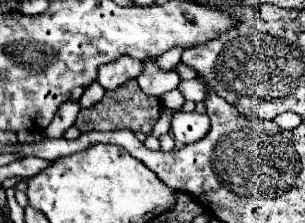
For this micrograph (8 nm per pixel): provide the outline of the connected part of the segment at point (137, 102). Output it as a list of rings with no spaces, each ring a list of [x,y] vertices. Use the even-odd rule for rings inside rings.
[[[131,80],[127,86],[115,90],[115,92],[105,92],[103,100],[99,104],[95,104],[93,108],[81,110],[77,116],[75,126],[81,132],[93,132],[93,130],[123,130],[129,128],[133,132],[143,132],[149,134],[153,124],[159,120],[159,112],[161,112],[161,102],[157,98],[151,98],[147,94],[143,94],[137,86],[135,80]]]

